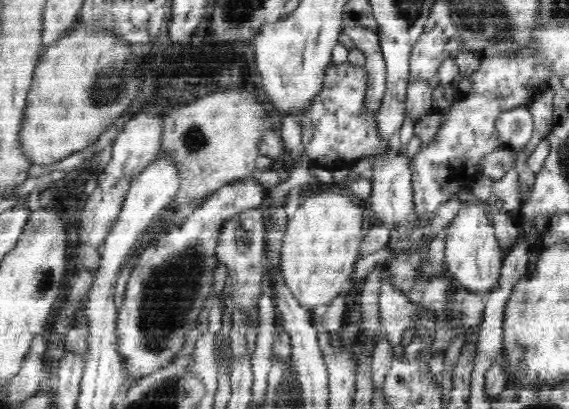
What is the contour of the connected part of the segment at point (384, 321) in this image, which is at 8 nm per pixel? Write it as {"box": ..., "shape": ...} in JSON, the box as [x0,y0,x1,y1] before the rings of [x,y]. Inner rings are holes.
{"box":[379,265,419,349],"shape":[[[381,265],[381,292],[379,296],[380,323],[389,344],[400,349],[403,332],[419,324],[417,305],[413,304],[400,290],[395,290],[384,276]]]}

